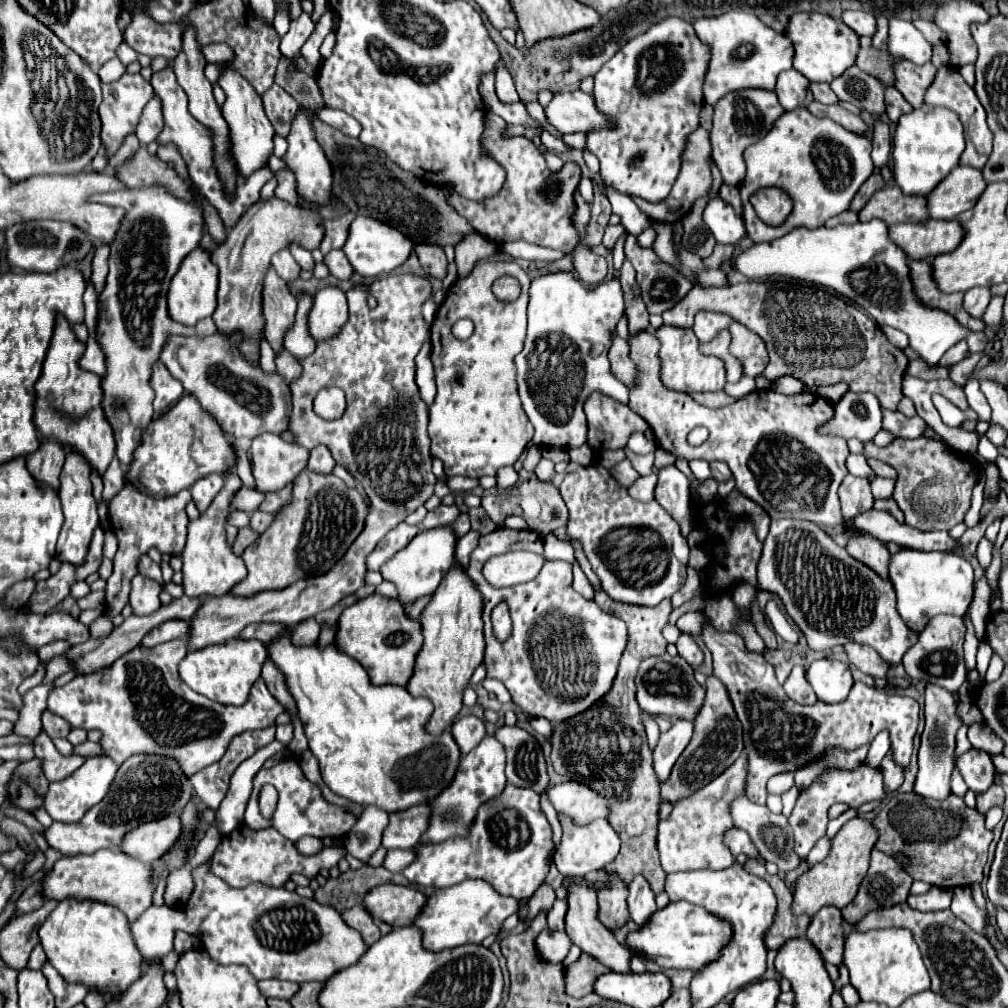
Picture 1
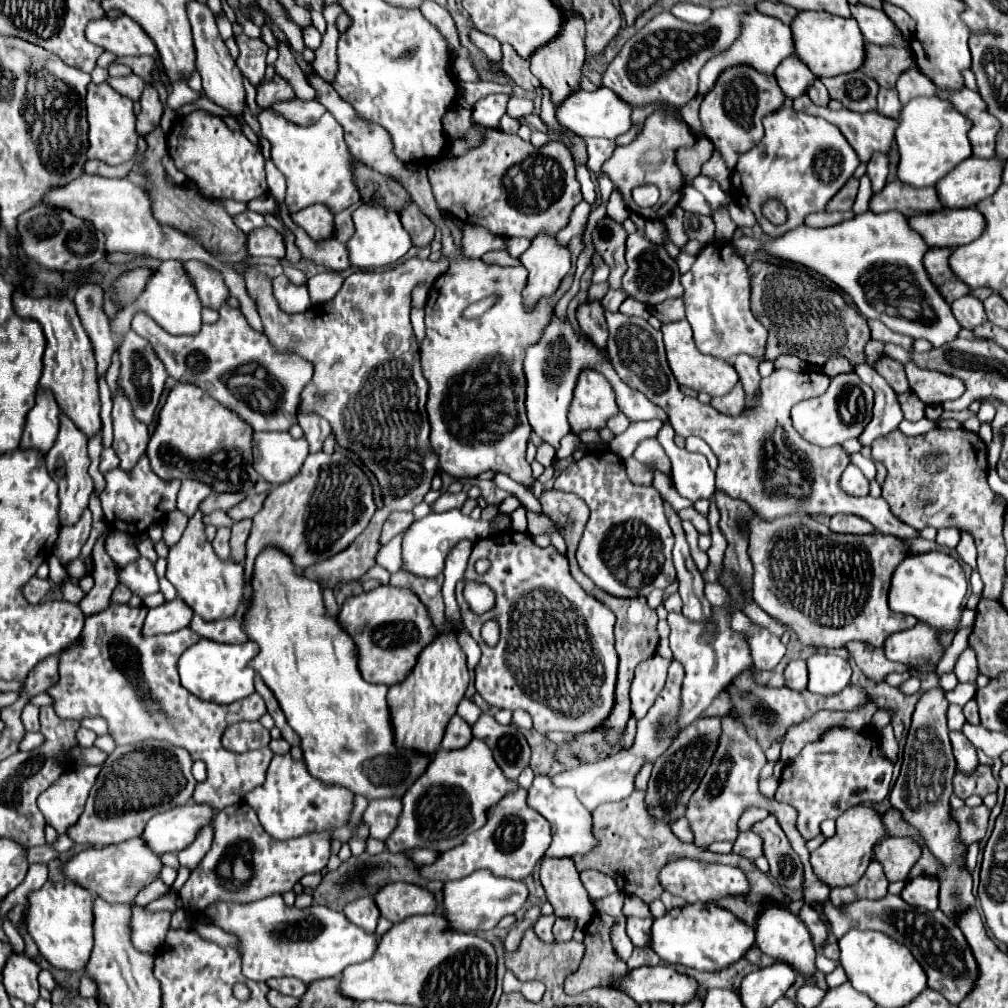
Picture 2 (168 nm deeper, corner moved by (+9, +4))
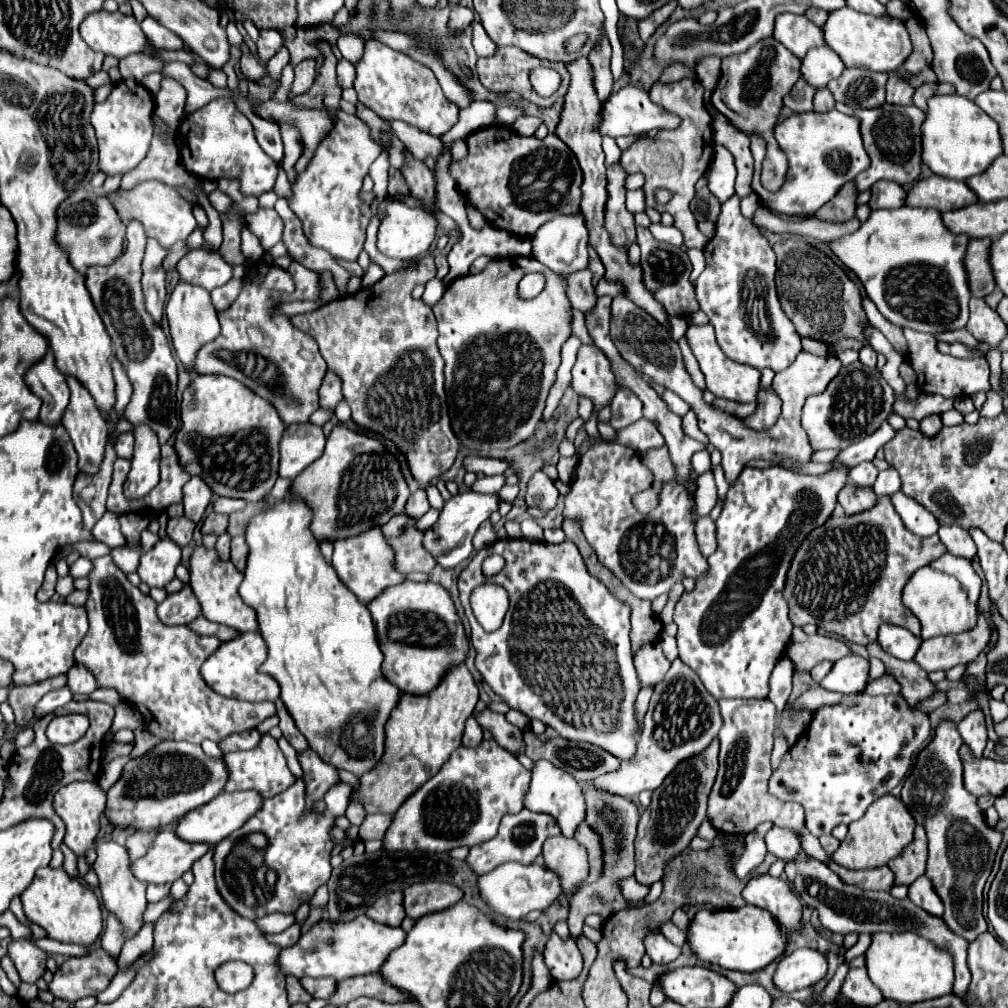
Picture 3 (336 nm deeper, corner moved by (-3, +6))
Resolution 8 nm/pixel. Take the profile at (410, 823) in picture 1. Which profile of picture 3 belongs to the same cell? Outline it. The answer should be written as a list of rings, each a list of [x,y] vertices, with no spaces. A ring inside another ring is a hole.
[[[370,814],[366,816],[366,820],[362,822],[360,826],[360,840],[382,840],[386,830],[390,828],[392,824],[392,818],[390,814]]]

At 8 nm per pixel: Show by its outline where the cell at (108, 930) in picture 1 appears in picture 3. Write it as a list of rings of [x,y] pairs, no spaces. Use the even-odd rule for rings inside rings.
[[[38,868],[32,884],[20,894],[24,912],[28,920],[42,926],[48,938],[64,942],[64,944],[80,944],[84,948],[92,948],[92,944],[100,938],[104,922],[100,912],[100,902],[90,886],[82,884],[80,880],[68,876],[64,868]]]

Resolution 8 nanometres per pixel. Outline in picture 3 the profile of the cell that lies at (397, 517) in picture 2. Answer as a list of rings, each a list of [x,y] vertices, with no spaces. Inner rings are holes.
[[[416,490],[416,492],[414,492],[414,494],[412,494],[410,498],[408,498],[404,514],[416,520],[416,518],[424,516],[424,514],[426,514],[428,510],[430,510],[430,504],[428,504],[428,498],[426,498],[426,492],[424,492],[424,490]]]

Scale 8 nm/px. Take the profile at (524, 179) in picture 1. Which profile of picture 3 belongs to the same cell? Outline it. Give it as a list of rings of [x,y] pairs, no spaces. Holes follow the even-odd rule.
[[[488,126],[466,138],[468,156],[450,164],[450,176],[456,180],[458,190],[464,194],[466,202],[480,210],[486,222],[494,228],[506,232],[528,232],[516,236],[534,236],[534,232],[548,220],[556,216],[574,216],[580,212],[582,200],[582,172],[574,152],[556,136],[548,134],[544,140],[536,136],[520,136],[508,126]]]

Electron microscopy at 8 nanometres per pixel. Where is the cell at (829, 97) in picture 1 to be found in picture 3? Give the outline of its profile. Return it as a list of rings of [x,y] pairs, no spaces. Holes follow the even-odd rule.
[[[822,88],[822,90],[818,90],[816,92],[816,96],[814,96],[814,110],[818,110],[818,112],[828,112],[828,110],[832,110],[834,108],[834,96],[832,96],[832,92],[828,90],[828,88]]]

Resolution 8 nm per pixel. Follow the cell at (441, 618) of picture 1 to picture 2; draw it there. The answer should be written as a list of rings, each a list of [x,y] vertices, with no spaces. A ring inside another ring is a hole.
[[[450,624],[438,634],[438,638],[420,654],[412,674],[388,690],[388,710],[392,710],[392,730],[396,734],[396,748],[414,750],[432,756],[446,730],[446,722],[456,714],[460,700],[468,688],[466,654],[456,642],[456,634]]]

